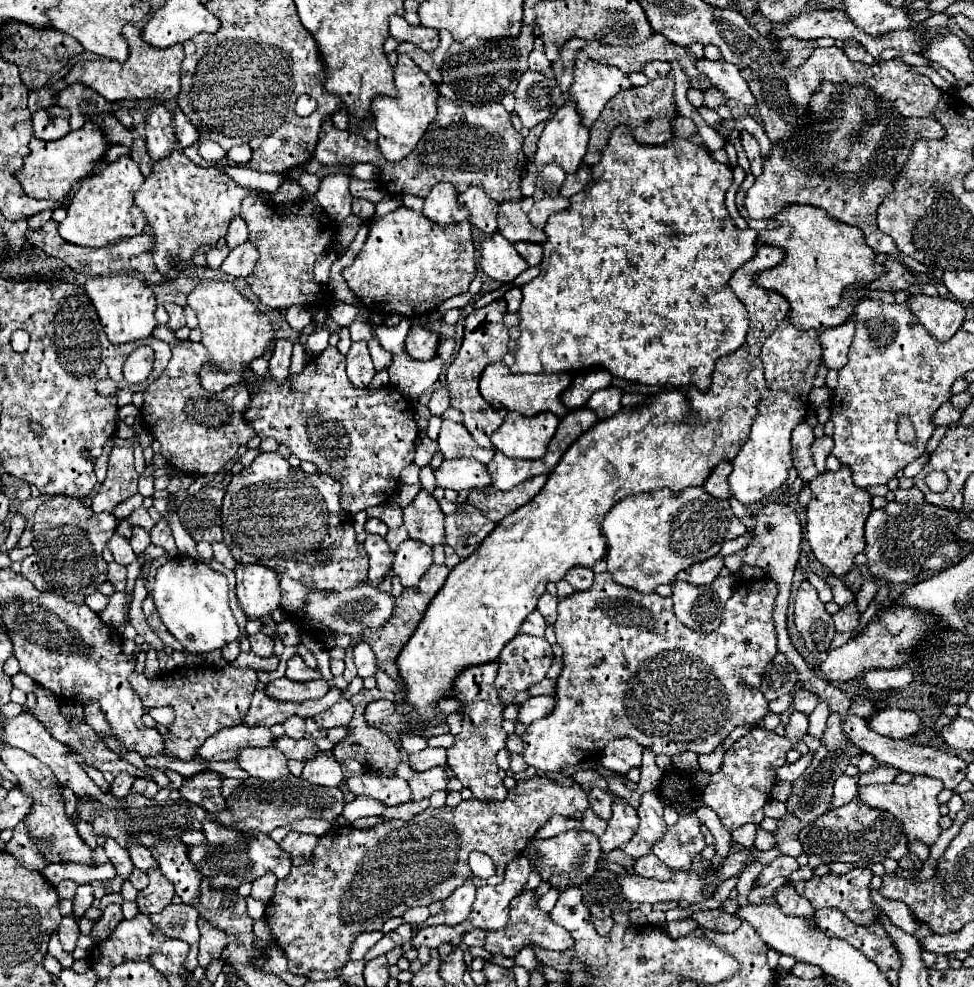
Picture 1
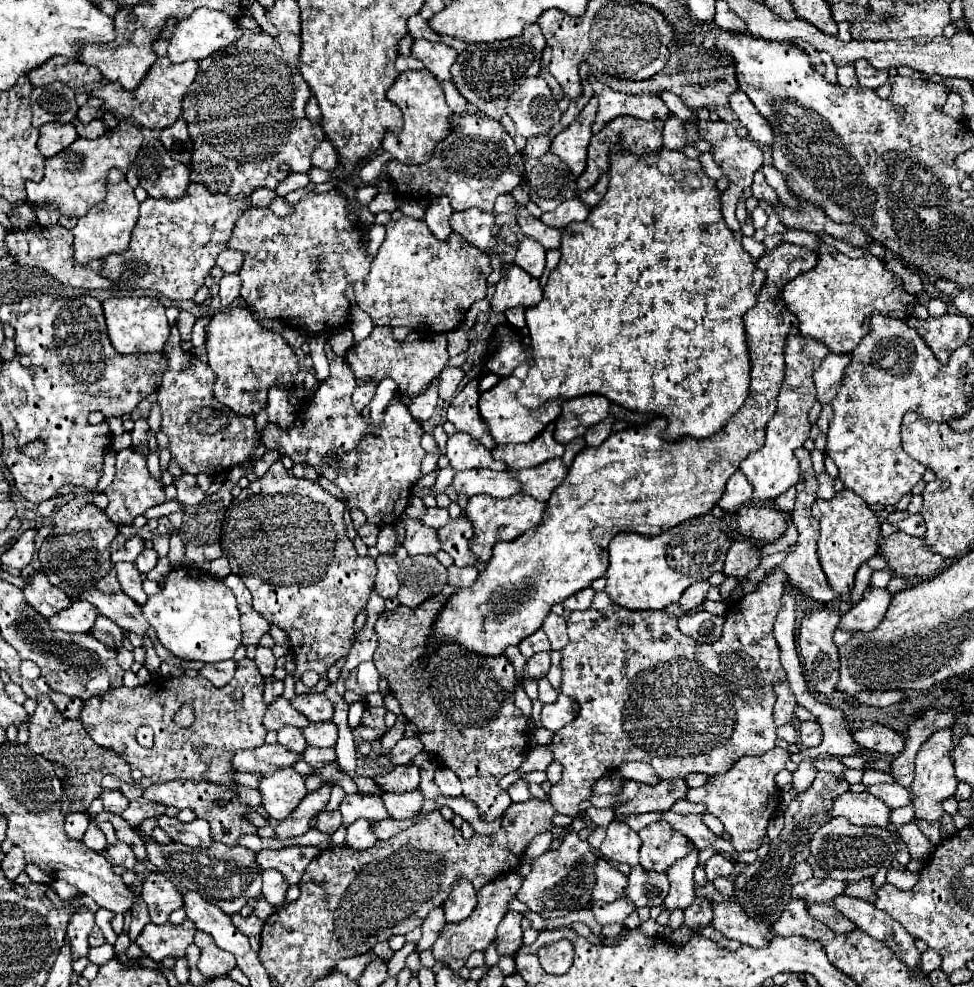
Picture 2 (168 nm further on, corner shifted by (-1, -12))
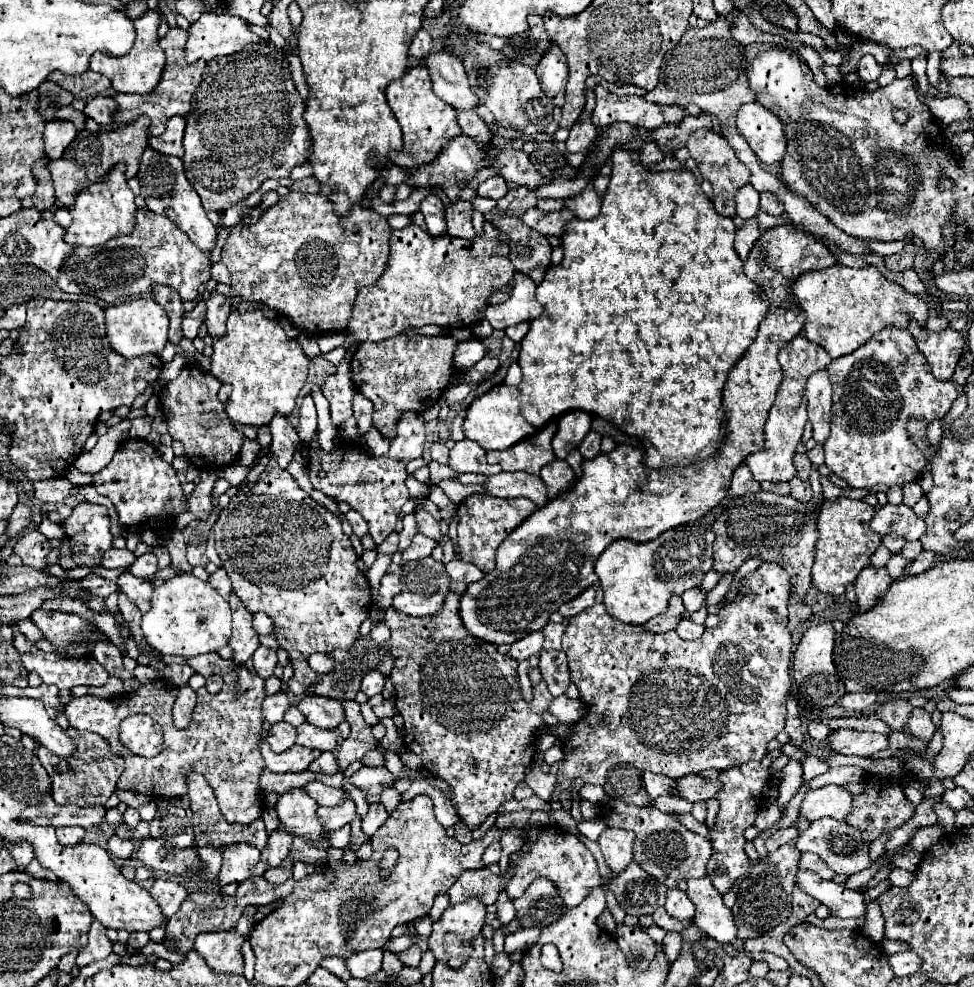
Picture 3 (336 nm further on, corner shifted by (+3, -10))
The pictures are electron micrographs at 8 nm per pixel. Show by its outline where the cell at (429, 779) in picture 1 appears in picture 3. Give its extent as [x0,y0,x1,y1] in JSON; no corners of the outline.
[362,803,388,837]

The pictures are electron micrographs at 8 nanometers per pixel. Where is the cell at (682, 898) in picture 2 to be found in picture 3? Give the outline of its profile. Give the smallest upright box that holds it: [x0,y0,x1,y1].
[664,889,694,921]

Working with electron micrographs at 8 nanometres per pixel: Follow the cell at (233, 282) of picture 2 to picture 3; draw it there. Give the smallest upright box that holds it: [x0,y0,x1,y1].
[206,293,232,339]

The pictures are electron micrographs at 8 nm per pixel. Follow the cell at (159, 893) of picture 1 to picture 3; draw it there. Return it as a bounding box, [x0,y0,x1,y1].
[150,879,188,919]

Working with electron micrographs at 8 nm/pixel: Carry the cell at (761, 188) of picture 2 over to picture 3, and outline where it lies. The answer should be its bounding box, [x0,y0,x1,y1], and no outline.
[760,193,784,217]

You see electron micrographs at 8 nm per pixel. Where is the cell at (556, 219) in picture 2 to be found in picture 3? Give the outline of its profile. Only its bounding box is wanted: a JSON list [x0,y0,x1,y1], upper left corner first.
[564,183,602,219]

